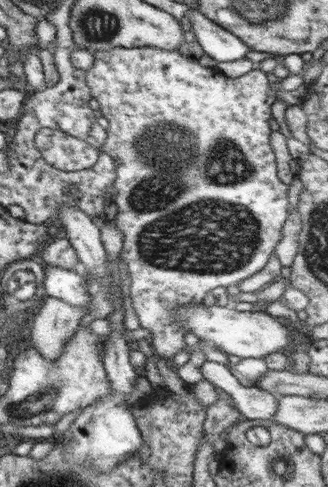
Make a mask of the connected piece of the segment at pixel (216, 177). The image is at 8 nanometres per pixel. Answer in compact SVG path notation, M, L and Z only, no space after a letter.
M113 47L107 50L95 51L92 56L94 60L90 67L85 70L87 87L90 94L100 104L102 116L108 120L107 139L101 152L108 154L113 160L120 160L120 165L116 165L116 179L112 190L116 193L115 203L118 208L116 218L112 223L117 229L122 231L124 242L120 259L128 268L131 278L130 299L132 307L139 319L140 327L148 329L152 338L150 344L156 349L156 354L162 358L172 359L181 350L192 354L192 347L188 347L184 335L187 329L176 322L174 311L178 307L201 305L208 291L216 287L228 287L238 285L240 281L252 277L254 273L262 271L274 253L276 245L283 240L282 230L288 219L288 187L278 178L278 169L274 151L270 144L270 135L273 132L270 128L269 120L273 119L272 104L277 101L276 91L272 88L270 81L266 78L265 72L253 69L248 73L230 78L222 74L217 68L200 65L195 57L184 56L178 50L166 51L160 47Z

